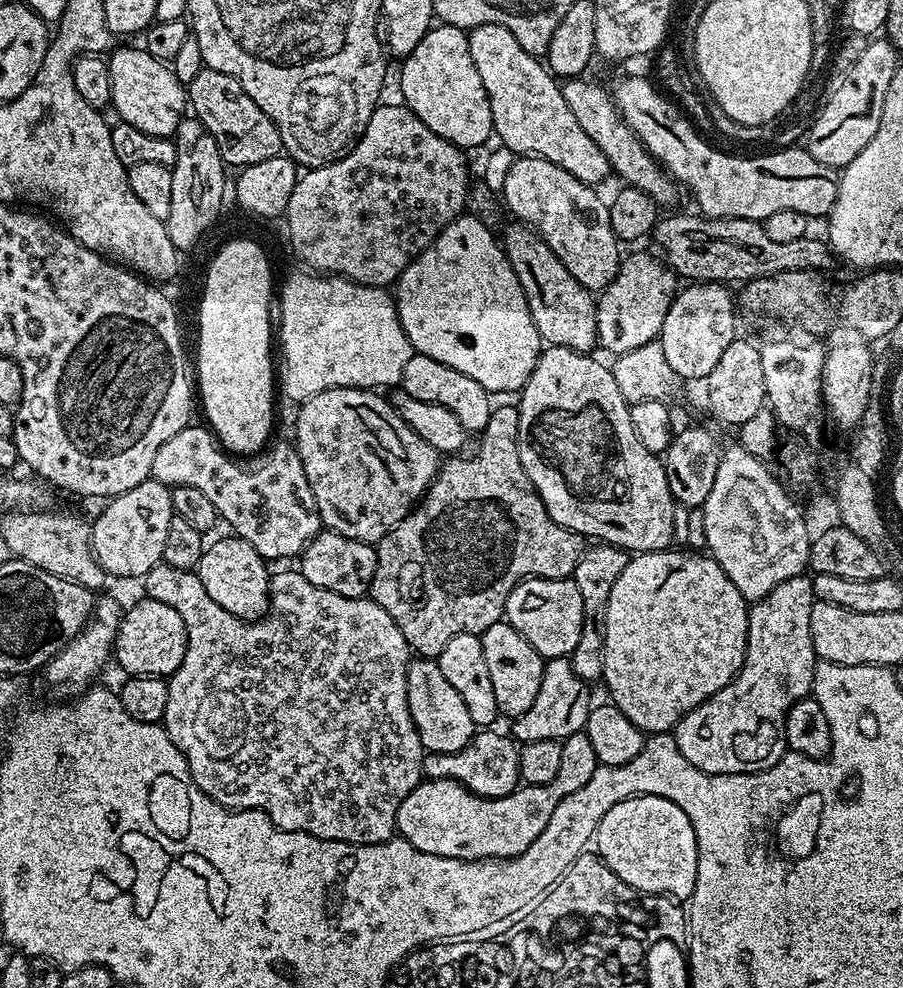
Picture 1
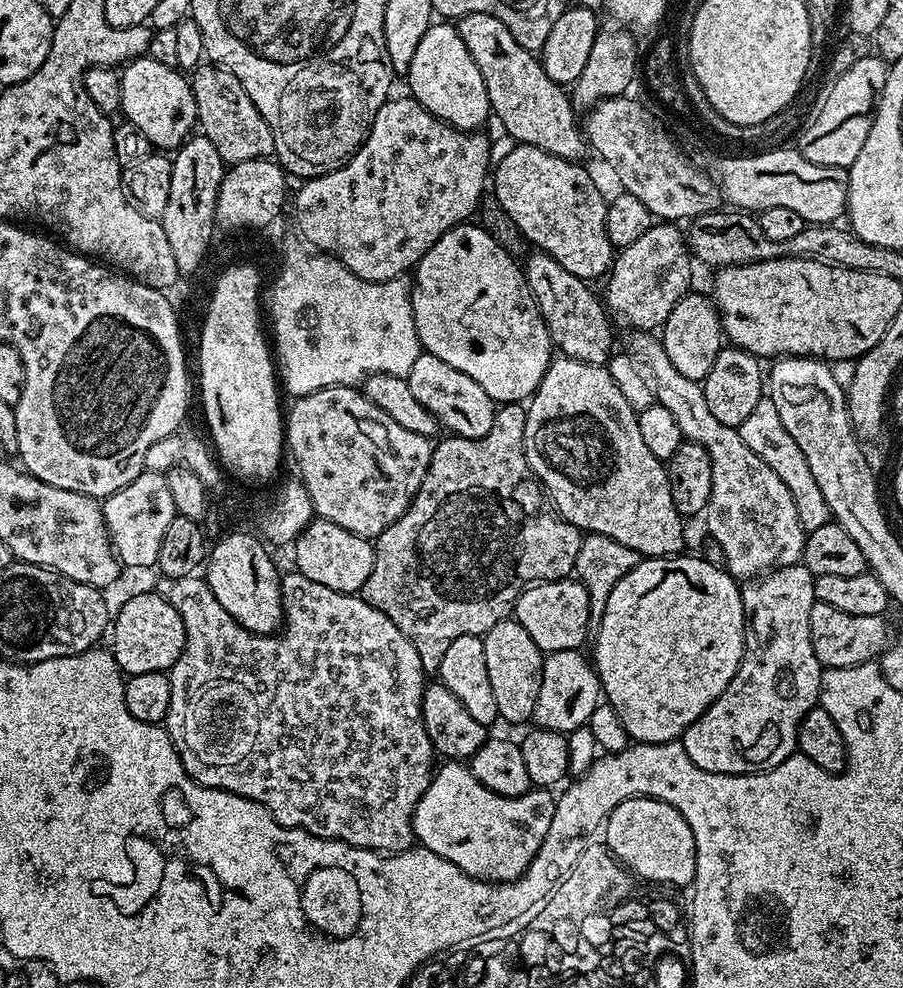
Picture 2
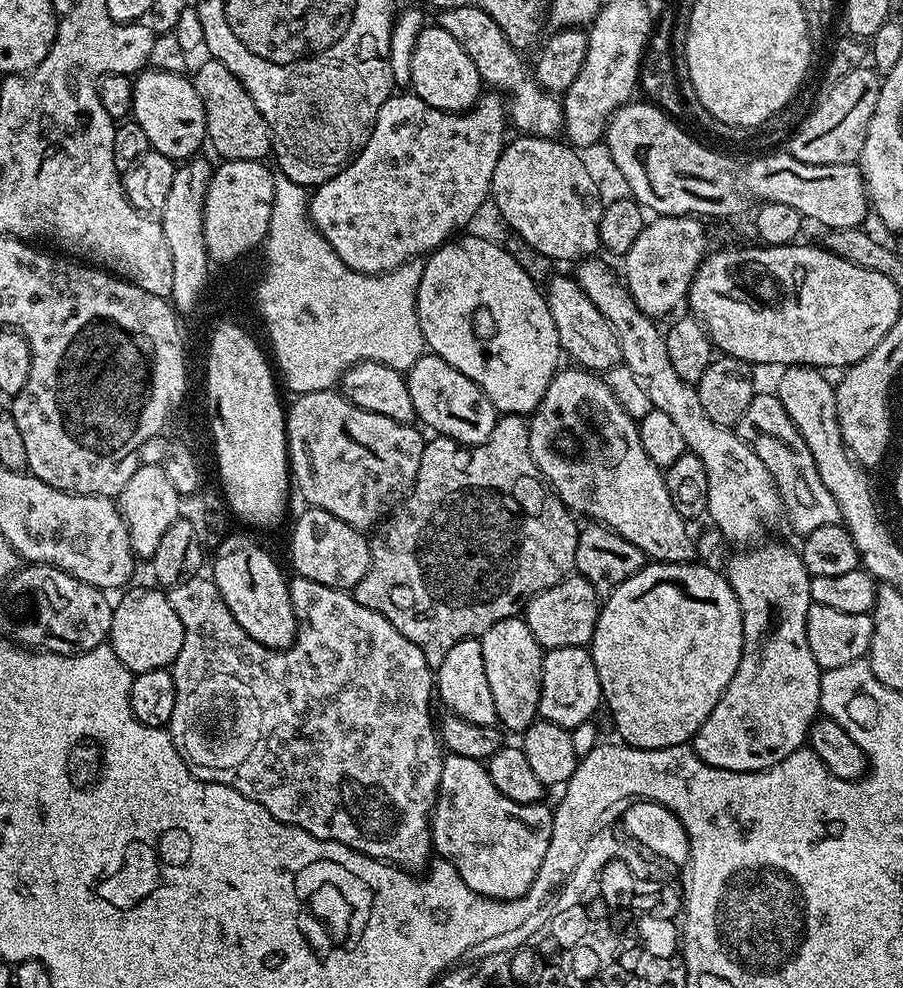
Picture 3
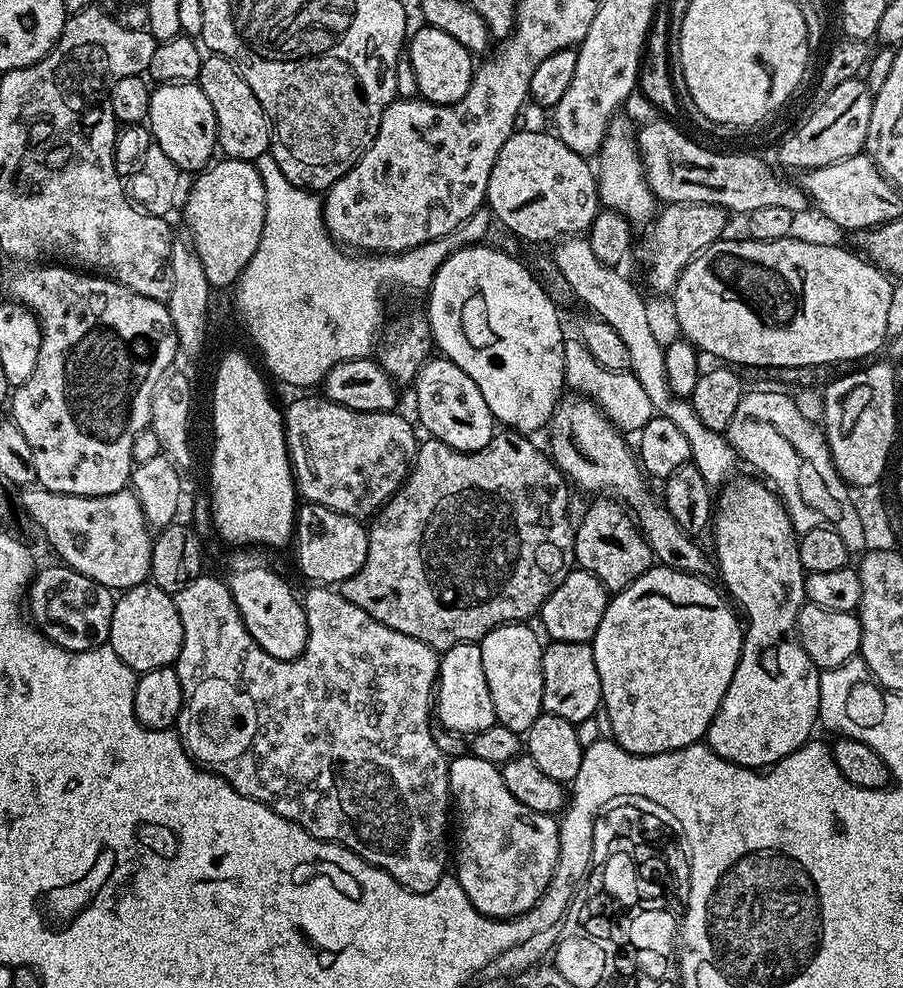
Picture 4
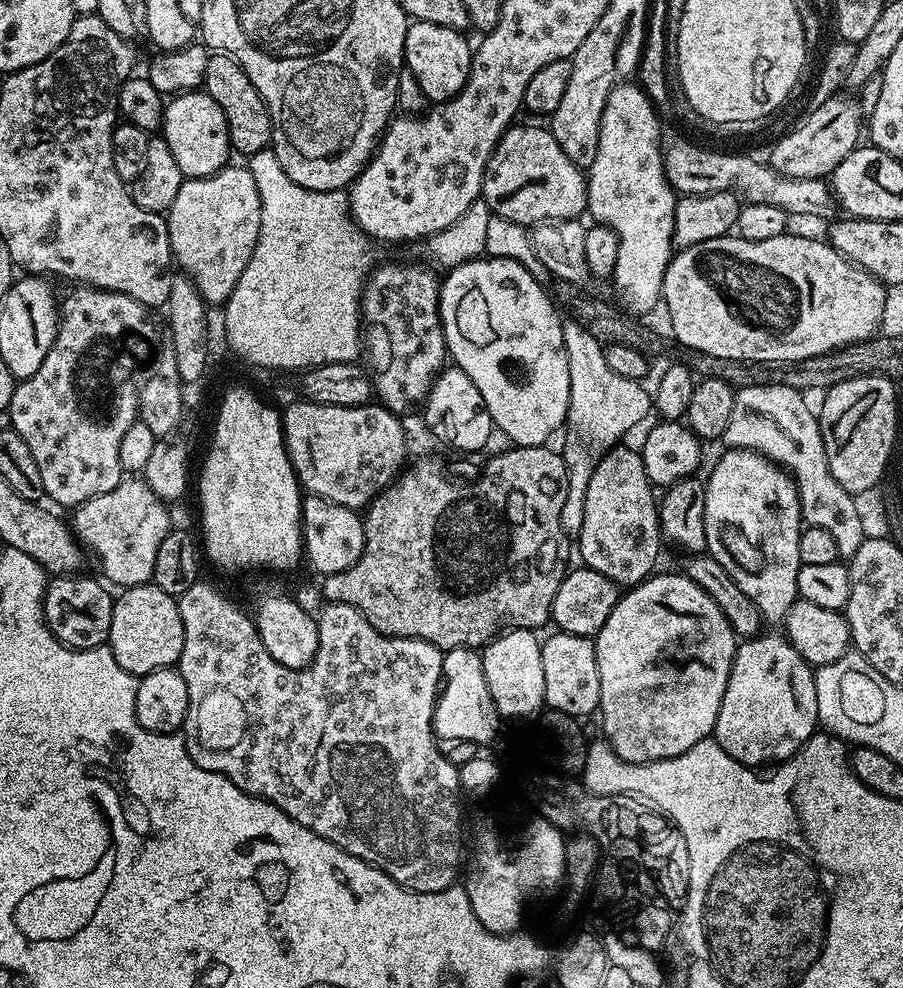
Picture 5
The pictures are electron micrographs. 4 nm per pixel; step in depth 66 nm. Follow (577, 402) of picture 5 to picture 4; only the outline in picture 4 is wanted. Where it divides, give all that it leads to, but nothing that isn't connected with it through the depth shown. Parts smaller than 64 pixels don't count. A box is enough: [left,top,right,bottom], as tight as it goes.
[564,338,654,434]

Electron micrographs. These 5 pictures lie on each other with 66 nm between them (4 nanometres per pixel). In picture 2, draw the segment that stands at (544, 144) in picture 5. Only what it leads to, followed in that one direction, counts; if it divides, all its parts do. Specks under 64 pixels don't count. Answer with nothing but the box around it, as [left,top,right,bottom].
[494,144,614,282]

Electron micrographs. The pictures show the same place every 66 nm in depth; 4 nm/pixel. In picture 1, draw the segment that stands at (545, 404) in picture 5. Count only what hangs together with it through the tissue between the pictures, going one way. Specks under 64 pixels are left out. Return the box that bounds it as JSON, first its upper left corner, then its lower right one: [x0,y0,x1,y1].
[394,214,542,394]

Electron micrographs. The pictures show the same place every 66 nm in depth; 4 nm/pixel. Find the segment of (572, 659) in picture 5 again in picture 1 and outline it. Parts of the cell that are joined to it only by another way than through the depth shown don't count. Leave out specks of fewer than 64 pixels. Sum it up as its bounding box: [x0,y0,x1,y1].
[511,659,590,744]

